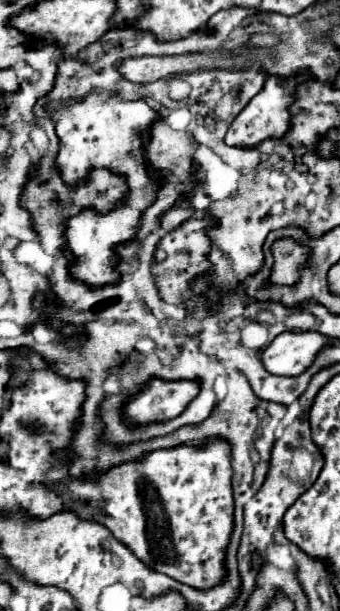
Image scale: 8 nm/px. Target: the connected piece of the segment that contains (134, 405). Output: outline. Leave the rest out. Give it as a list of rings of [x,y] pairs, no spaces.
[[[149,378],[137,392],[129,392],[127,400],[121,408],[121,420],[129,428],[139,428],[147,424],[161,424],[177,418],[193,398],[197,398],[201,384],[197,380],[165,380],[165,378]]]

